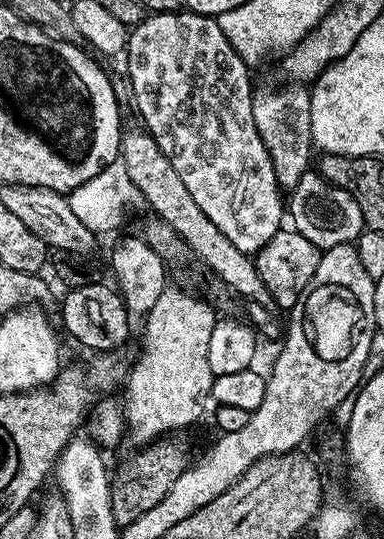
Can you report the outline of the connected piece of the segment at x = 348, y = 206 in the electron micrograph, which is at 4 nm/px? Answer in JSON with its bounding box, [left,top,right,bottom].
[289,172,365,251]

